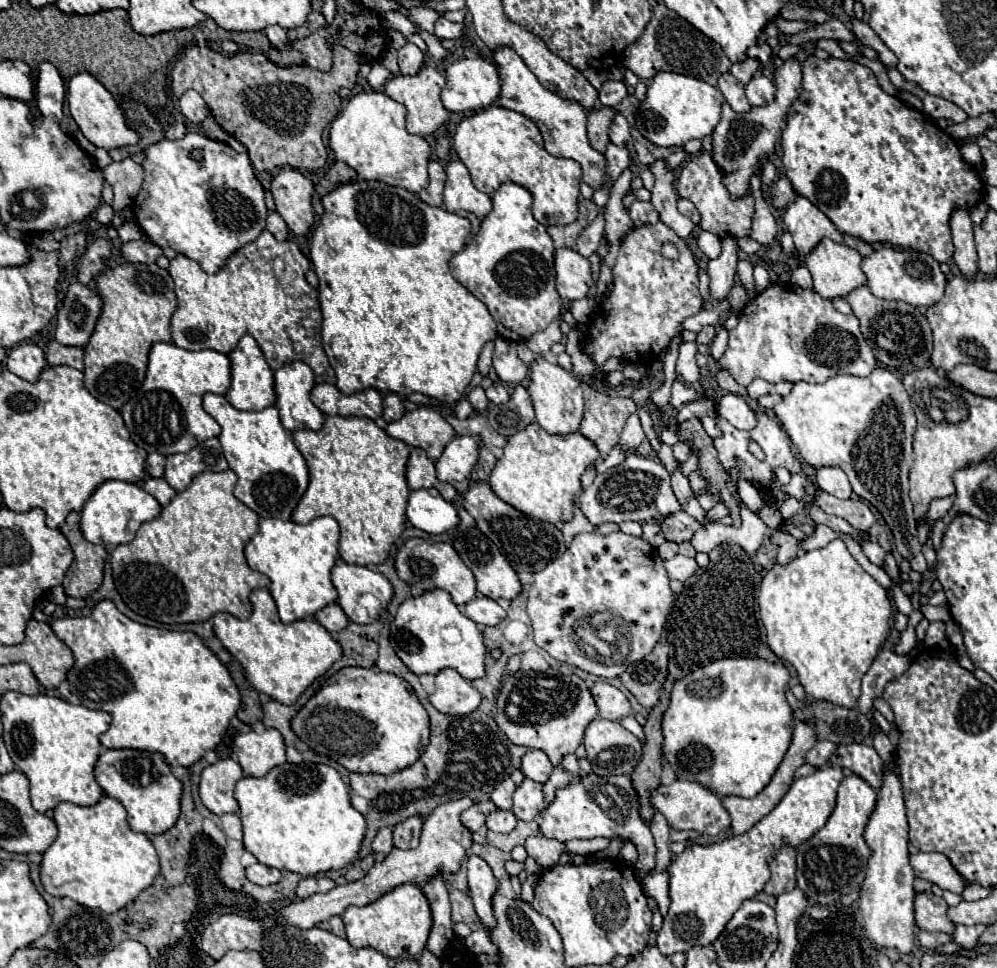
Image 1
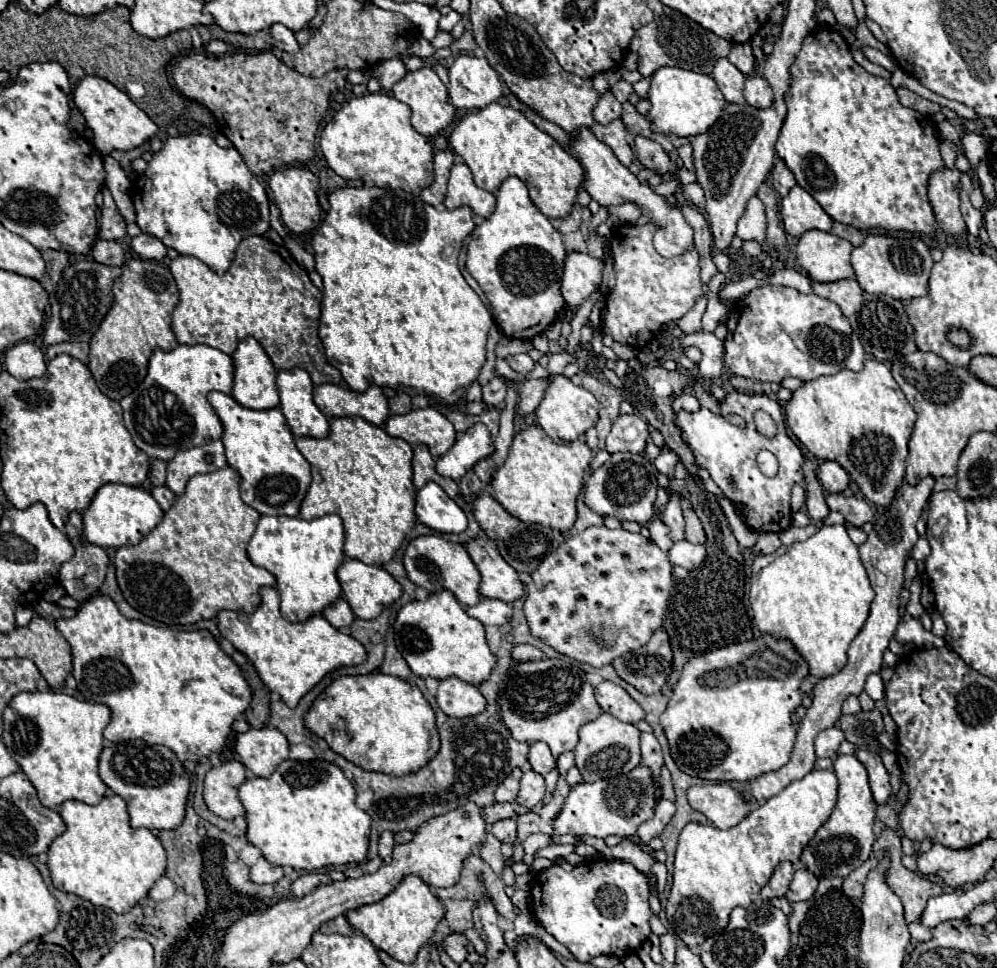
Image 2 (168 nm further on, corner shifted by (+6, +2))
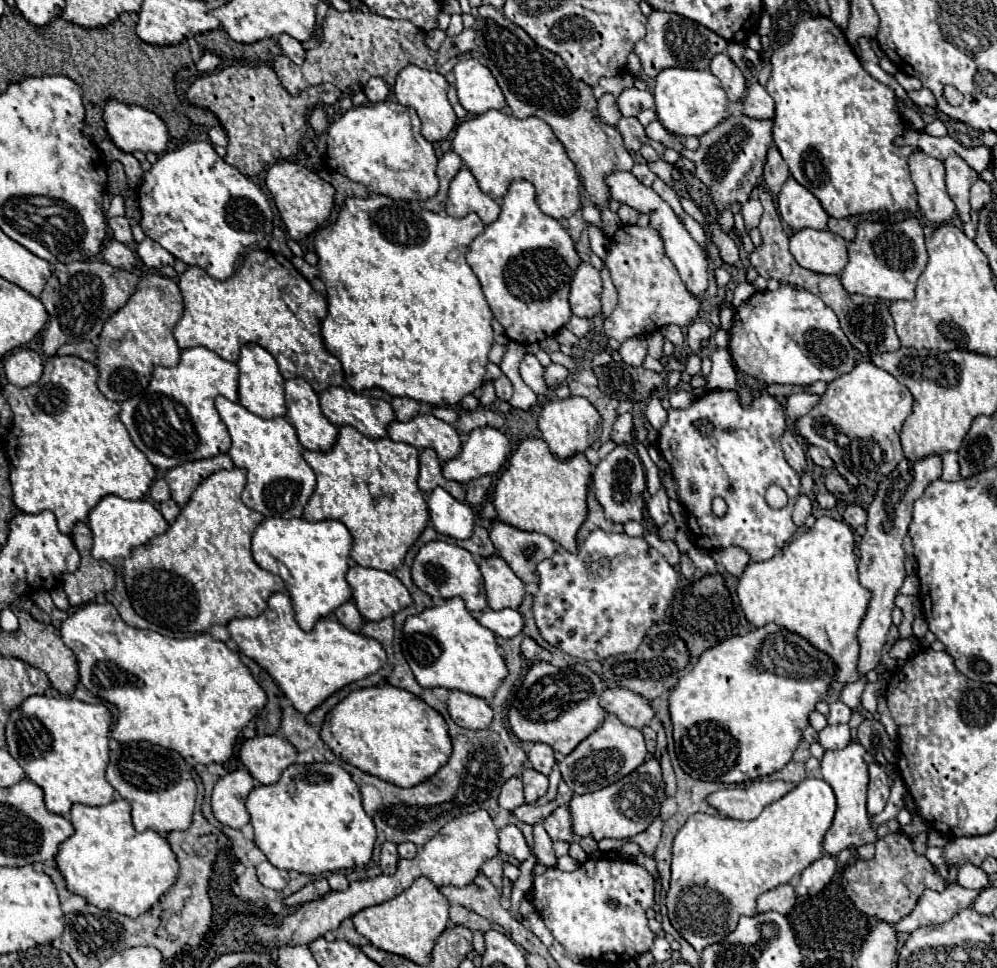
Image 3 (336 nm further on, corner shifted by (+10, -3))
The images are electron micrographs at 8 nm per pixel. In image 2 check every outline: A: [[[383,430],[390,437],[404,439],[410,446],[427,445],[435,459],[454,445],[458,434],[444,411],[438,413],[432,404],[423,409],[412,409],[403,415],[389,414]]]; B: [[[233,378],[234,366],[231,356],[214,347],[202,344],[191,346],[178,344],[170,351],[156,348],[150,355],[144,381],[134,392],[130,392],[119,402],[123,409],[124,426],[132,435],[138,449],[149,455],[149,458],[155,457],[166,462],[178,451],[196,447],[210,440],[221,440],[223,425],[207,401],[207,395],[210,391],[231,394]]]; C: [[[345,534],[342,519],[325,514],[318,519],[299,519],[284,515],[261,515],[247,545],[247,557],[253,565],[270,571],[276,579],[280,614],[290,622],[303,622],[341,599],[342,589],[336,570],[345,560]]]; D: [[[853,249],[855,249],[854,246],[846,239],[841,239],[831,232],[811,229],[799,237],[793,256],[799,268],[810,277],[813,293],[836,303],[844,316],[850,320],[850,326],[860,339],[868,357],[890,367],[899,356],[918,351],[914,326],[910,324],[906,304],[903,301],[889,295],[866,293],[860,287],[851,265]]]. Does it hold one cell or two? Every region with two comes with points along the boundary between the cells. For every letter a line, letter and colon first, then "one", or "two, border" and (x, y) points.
A: one
B: one
C: one
D: two, border (854, 278), (842, 278), (831, 282), (811, 280)

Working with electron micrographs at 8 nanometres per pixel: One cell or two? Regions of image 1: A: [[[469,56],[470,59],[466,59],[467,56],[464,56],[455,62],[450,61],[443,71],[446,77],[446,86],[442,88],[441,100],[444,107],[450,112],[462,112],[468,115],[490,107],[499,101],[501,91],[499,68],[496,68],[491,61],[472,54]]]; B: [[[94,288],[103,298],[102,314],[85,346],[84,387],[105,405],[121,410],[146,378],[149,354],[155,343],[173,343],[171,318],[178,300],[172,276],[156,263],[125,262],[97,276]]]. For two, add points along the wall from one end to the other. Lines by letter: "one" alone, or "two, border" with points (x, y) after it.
A: one
B: one

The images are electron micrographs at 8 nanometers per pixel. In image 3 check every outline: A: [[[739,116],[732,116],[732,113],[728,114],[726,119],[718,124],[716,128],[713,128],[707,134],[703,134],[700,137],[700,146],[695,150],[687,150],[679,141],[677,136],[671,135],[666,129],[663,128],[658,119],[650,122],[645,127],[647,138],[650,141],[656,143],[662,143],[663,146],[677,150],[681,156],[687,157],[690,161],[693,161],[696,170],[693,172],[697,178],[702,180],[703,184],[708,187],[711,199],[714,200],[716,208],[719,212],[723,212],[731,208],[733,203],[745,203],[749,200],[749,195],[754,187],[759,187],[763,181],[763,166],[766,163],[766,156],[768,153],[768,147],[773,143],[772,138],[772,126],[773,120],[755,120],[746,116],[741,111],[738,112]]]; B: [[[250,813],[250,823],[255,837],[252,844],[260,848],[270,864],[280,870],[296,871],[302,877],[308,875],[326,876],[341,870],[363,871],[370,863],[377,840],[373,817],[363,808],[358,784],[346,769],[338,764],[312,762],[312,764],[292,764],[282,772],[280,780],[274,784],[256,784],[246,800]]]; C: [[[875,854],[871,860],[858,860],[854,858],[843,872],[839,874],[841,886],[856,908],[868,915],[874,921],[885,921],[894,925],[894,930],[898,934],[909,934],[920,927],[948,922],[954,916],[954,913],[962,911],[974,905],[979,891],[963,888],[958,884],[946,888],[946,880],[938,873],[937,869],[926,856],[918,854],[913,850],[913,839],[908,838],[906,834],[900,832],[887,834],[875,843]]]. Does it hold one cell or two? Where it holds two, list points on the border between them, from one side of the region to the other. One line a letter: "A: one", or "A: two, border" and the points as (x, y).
A: one
B: one
C: two, border (945, 889), (938, 891), (927, 887), (911, 910), (893, 924)

